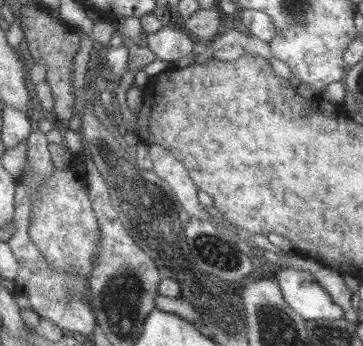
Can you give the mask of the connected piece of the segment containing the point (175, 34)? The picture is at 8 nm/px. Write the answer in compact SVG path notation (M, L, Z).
M163 26L156 33L147 35L147 48L161 61L177 61L191 53L196 42L184 29Z

